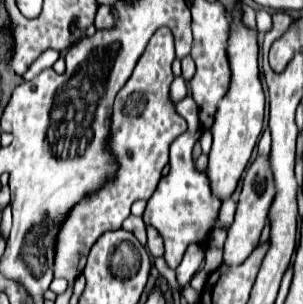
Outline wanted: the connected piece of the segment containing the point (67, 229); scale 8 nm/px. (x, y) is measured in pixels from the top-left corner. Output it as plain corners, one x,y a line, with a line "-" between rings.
160,27
148,41
140,61
136,63
134,73
126,85
118,91
112,117
110,117
110,137
108,147
116,157
118,169
94,197
84,197
70,211
60,231
56,235
56,253
54,253
54,277
64,277
74,281
84,265
90,247
96,239
106,233
120,229
124,219
130,215
134,201
148,201
162,177
162,169
168,165
168,151
172,141
186,131
186,121
174,111
174,103
168,99
168,89
172,83
172,61
174,61
174,37
170,29

